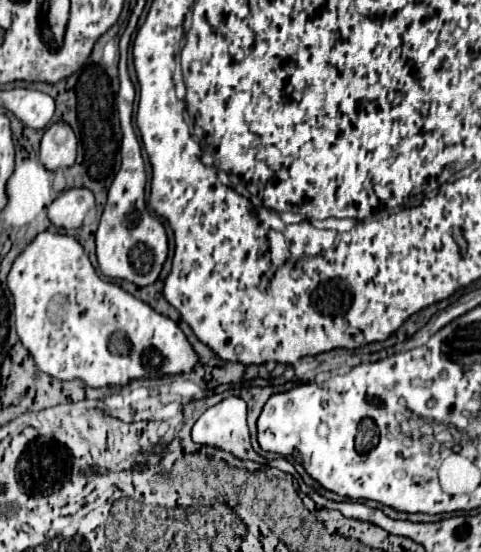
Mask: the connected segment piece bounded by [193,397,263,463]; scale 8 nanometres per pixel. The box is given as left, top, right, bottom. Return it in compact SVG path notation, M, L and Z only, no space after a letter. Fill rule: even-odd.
M227 397L221 403L209 407L199 421L193 427L193 441L199 445L207 445L207 447L215 447L221 451L231 453L237 459L251 459L257 463L263 463L261 457L251 449L251 441L249 441L249 429L247 429L247 405L243 399L239 397Z

